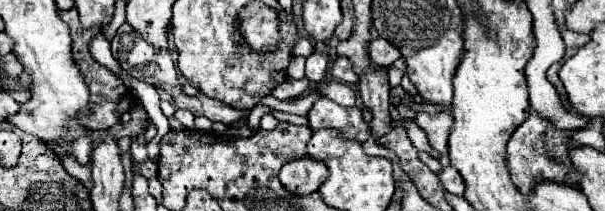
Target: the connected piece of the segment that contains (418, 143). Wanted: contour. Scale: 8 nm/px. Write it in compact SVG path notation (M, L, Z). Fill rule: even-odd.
M406 120L405 122L401 121L391 121L393 128L398 126L403 127L418 151L423 151L428 153L431 157L439 159L440 154L431 147L429 144L426 134L419 128L419 126L413 120Z

